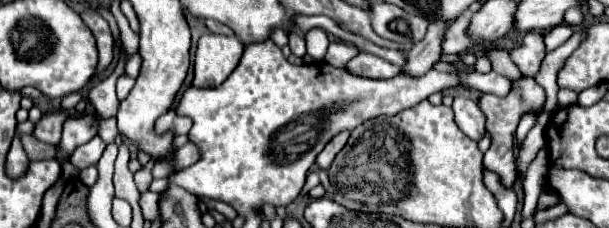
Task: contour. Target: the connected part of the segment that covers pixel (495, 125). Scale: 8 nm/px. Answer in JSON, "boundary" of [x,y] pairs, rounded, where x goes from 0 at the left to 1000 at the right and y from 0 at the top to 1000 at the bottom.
{"boundary":[[[854,338],[847,355],[841,355],[841,390],[831,425],[818,425],[808,408],[795,408],[785,434],[785,469],[791,478],[791,496],[798,504],[798,575],[805,583],[808,636],[795,680],[795,732],[801,732],[805,750],[821,768],[821,803],[837,829],[847,794],[847,689],[844,689],[844,592],[847,592],[847,557],[851,531],[860,496],[867,487],[890,487],[893,478],[893,443],[897,443],[897,408],[893,390],[880,364],[880,346],[874,338]]]}

